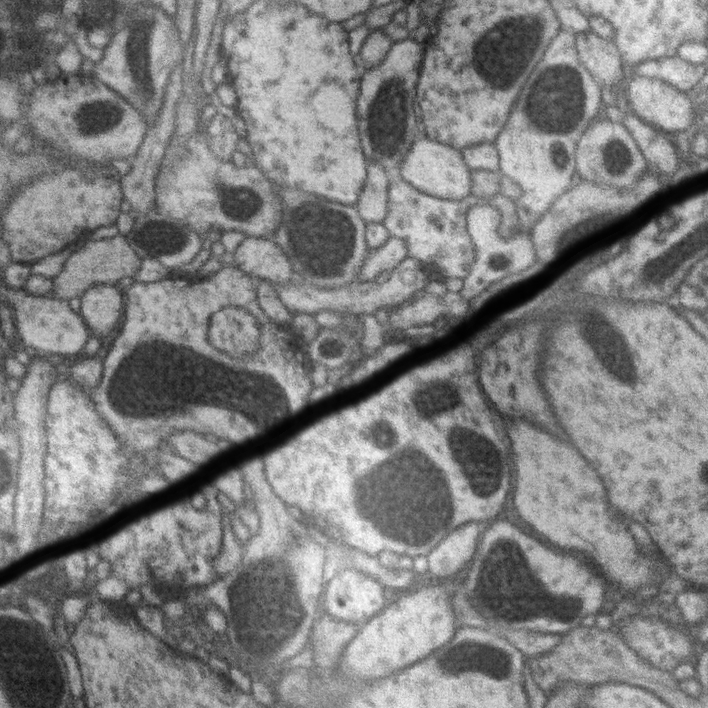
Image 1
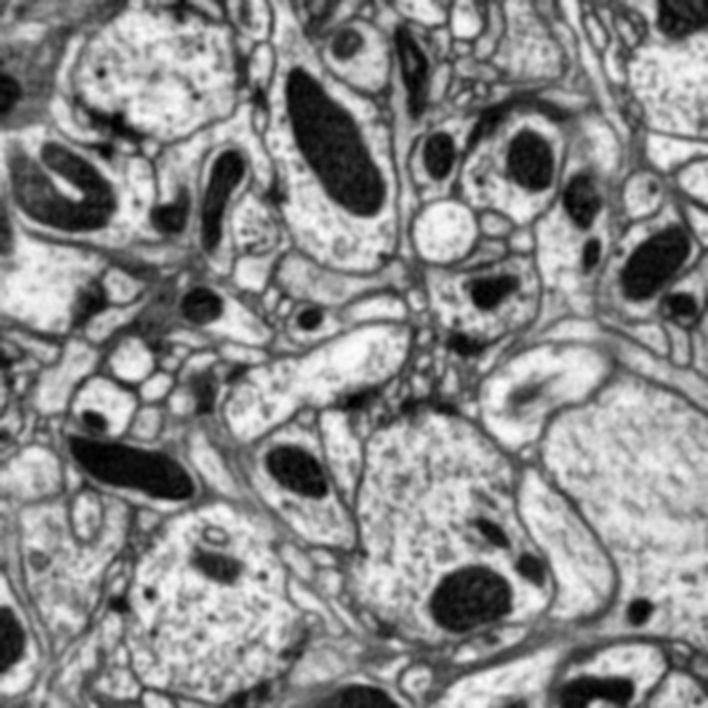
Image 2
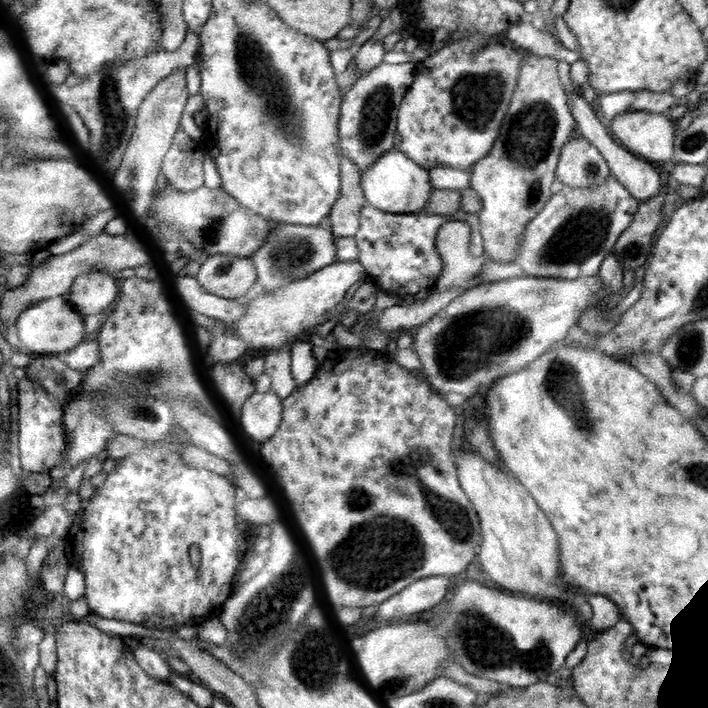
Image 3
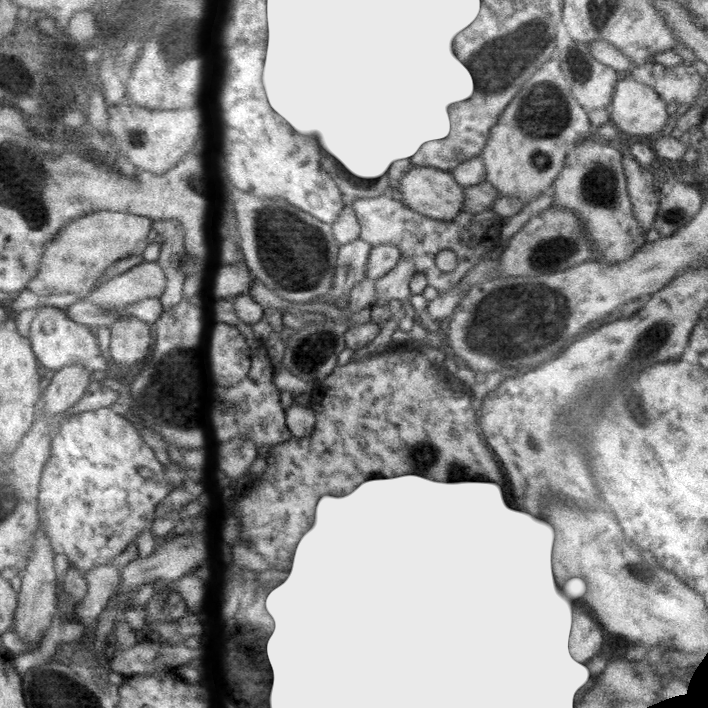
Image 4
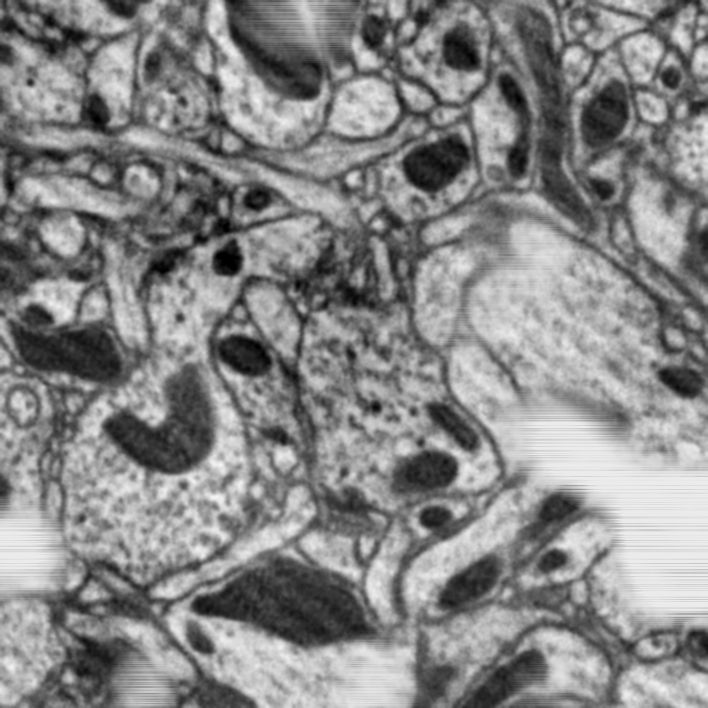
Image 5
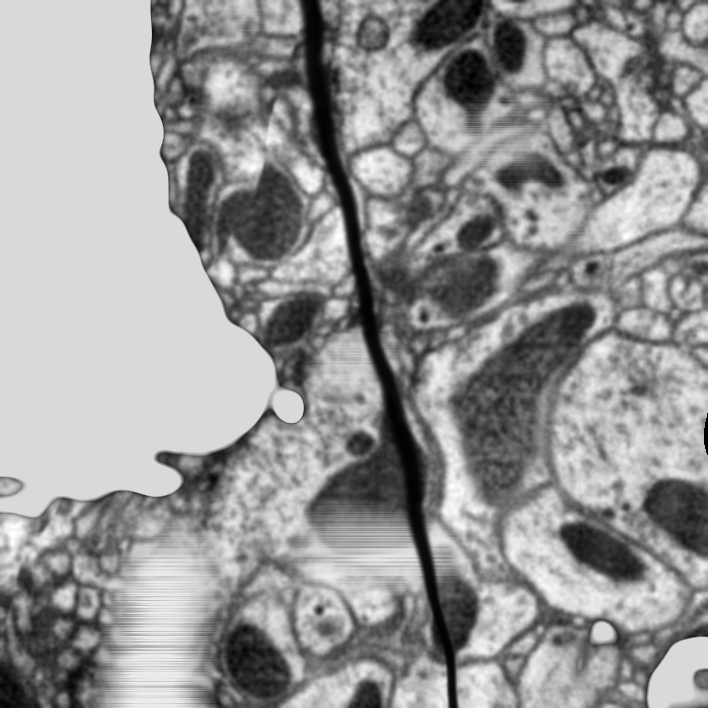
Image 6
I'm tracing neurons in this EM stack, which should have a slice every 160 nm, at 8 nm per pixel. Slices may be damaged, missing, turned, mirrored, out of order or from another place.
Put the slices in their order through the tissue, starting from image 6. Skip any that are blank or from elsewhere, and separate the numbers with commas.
6, 4, 1, 3, 2, 5

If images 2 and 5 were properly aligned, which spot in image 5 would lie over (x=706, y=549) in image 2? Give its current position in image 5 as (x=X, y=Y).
(x=649, y=425)

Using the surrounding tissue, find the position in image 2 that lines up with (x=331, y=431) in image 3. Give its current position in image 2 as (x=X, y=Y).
(x=413, y=481)

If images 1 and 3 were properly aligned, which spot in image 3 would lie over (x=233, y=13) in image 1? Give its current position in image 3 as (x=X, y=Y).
(x=216, y=32)

